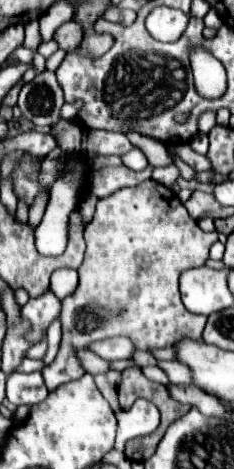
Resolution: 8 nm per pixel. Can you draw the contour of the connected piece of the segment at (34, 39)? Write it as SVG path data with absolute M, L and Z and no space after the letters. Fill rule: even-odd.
M33 20L31 24L27 22L27 24L25 24L23 46L35 50L35 48L39 46L39 40L41 40L41 36L39 36L39 22L37 22L37 20Z

